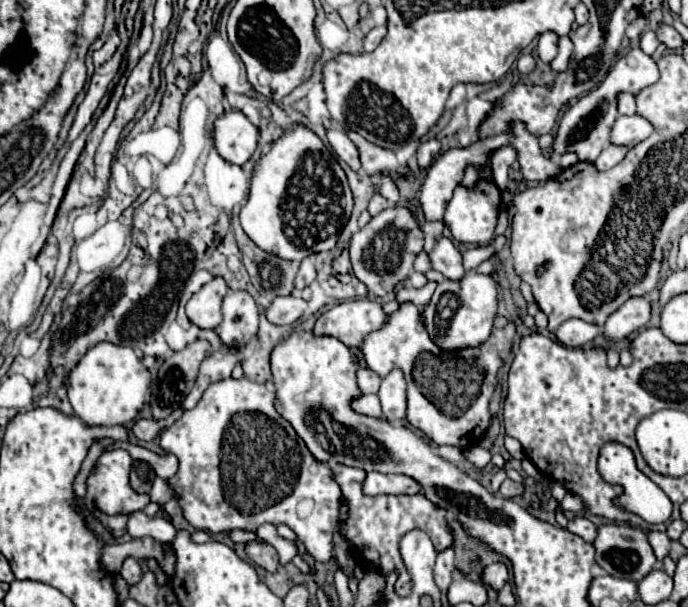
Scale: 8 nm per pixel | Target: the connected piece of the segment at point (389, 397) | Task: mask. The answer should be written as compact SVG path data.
M392 370L380 384L378 398L386 420L402 420L406 416L406 382L400 370Z

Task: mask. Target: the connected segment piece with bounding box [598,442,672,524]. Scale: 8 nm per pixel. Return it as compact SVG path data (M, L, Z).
M606 442L600 448L600 456L598 456L598 472L600 476L608 482L608 484L618 484L624 488L624 496L622 496L622 506L630 506L630 512L638 514L640 518L644 518L646 522L652 524L662 524L666 520L670 520L670 512L672 512L672 504L670 498L662 494L662 490L646 476L638 470L636 460L634 460L634 452L630 448L626 448L624 444L618 442Z

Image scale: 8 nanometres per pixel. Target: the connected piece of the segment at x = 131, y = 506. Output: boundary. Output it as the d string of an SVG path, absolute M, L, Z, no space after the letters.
M108 450L98 458L96 466L92 468L92 472L90 472L88 480L86 480L86 494L82 498L84 508L90 514L100 510L100 512L106 512L108 516L118 516L118 514L128 516L128 514L138 512L138 510L142 510L144 506L150 504L148 494L138 494L138 492L132 490L130 478L128 478L130 466L132 466L132 458L124 450Z

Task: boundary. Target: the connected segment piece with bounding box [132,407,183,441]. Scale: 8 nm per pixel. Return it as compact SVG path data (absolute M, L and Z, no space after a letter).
M181 407L173 410L172 414L162 420L139 419L134 425L132 432L141 441L151 441L159 436L159 431L170 427L183 414Z

